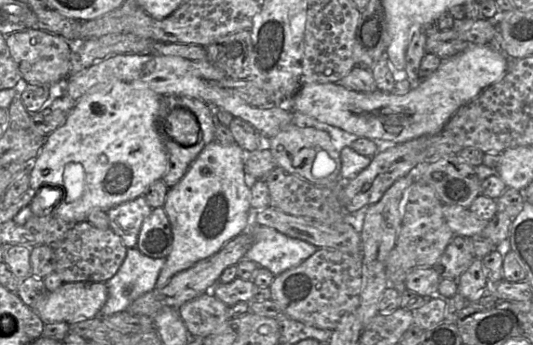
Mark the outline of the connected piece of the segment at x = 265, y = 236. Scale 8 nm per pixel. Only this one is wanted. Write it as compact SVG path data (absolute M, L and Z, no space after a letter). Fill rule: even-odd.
M250 207L247 228L254 242L246 252L245 259L256 262L276 277L298 266L318 249L309 242L257 224L256 215L259 210Z

